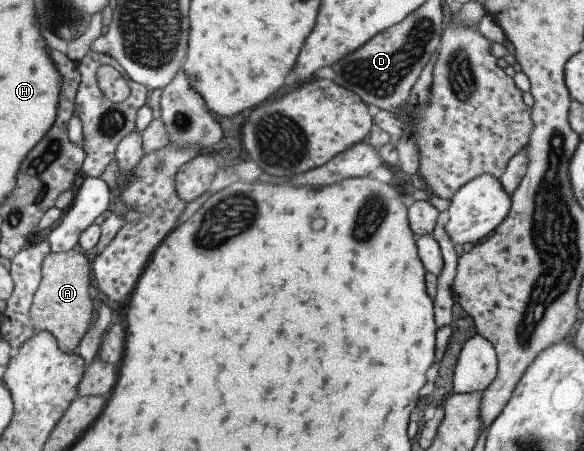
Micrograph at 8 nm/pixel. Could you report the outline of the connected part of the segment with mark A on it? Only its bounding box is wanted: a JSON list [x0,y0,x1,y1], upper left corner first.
[31,247,94,353]

